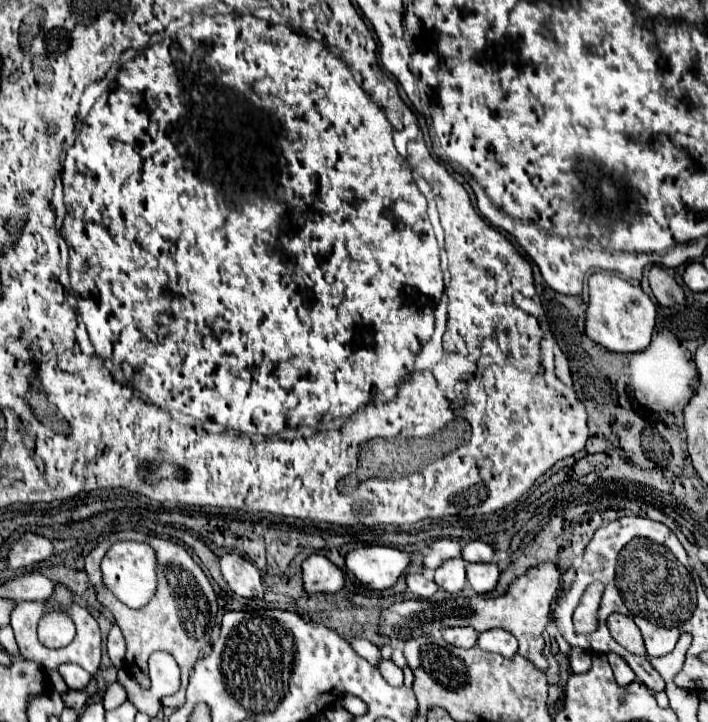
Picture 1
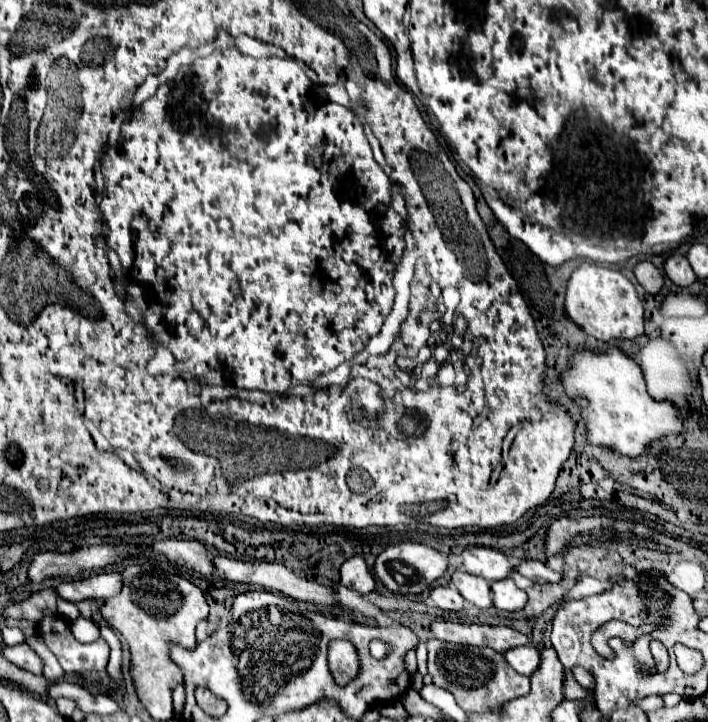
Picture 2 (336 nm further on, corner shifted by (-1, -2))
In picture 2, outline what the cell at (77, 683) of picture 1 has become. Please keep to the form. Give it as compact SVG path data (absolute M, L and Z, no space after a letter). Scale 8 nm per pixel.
M24 642L24 644L16 644L16 646L4 646L2 648L2 656L6 660L10 660L12 664L16 664L22 670L34 672L34 674L42 674L42 658Z

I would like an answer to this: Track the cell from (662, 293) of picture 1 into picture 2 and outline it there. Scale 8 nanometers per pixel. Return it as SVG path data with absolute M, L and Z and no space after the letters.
M638 262L636 268L634 268L634 274L636 274L636 280L644 286L646 292L650 294L658 294L664 286L664 276L660 274L660 270L650 264L650 262Z

